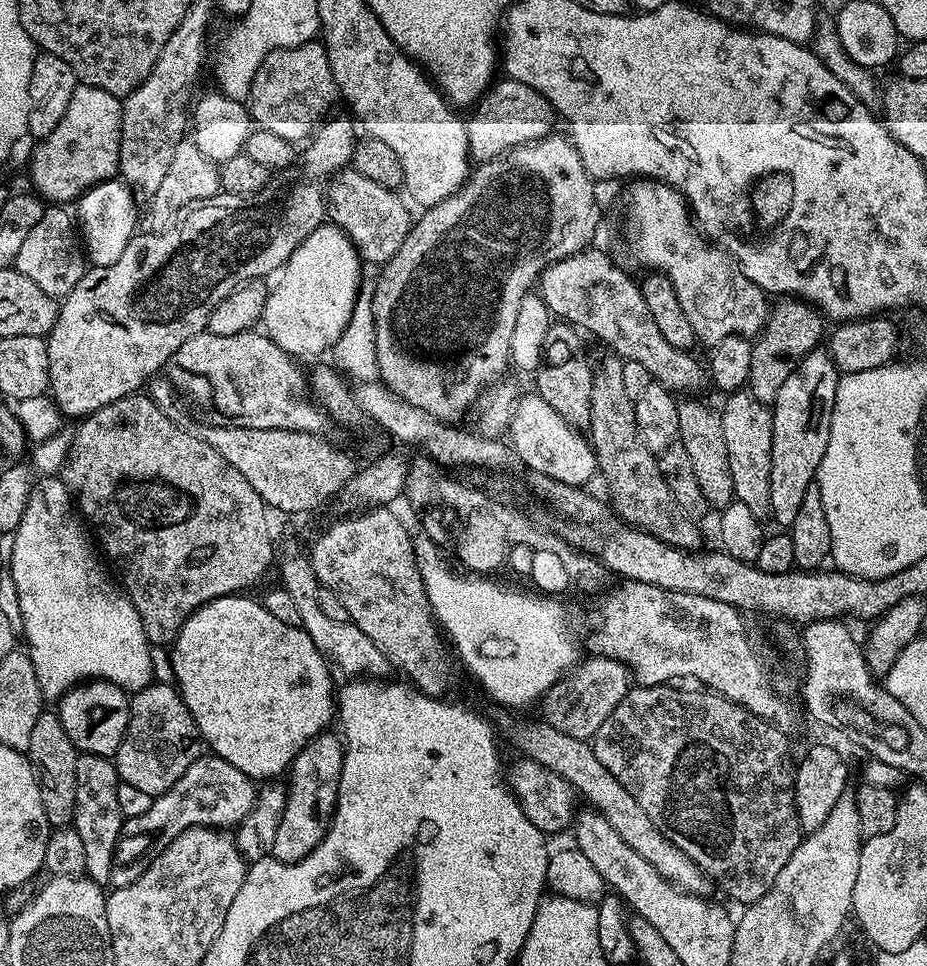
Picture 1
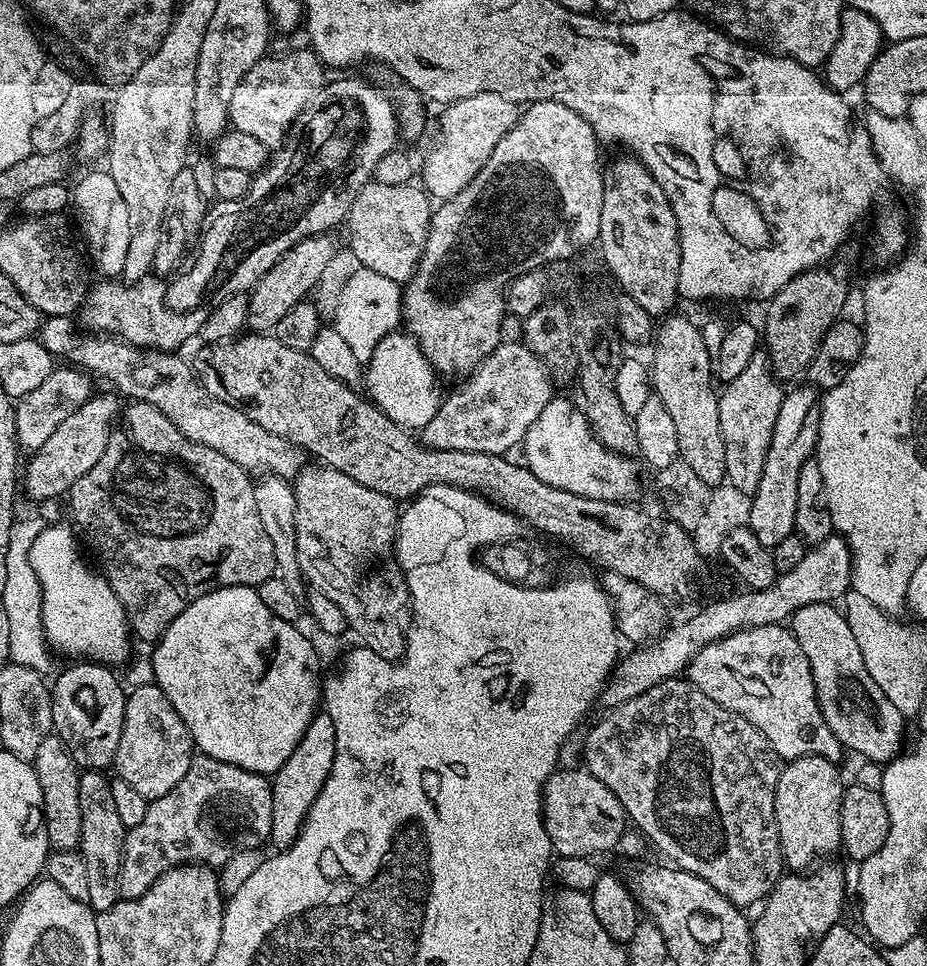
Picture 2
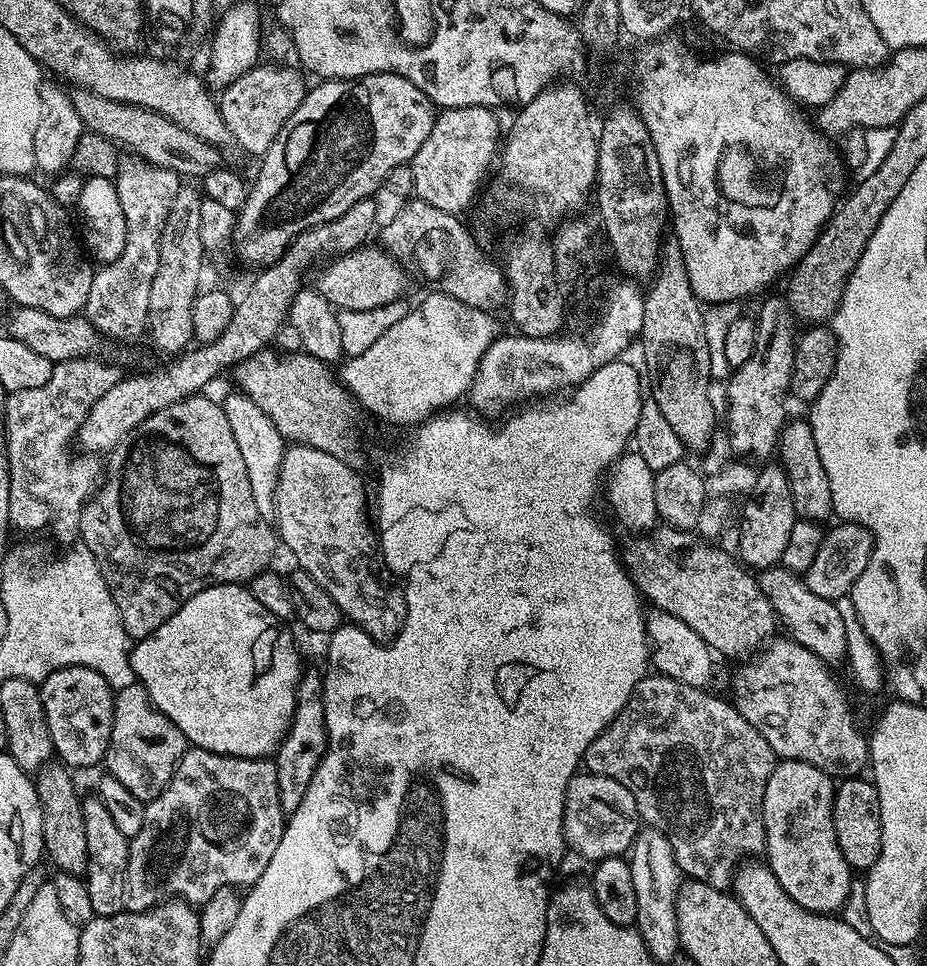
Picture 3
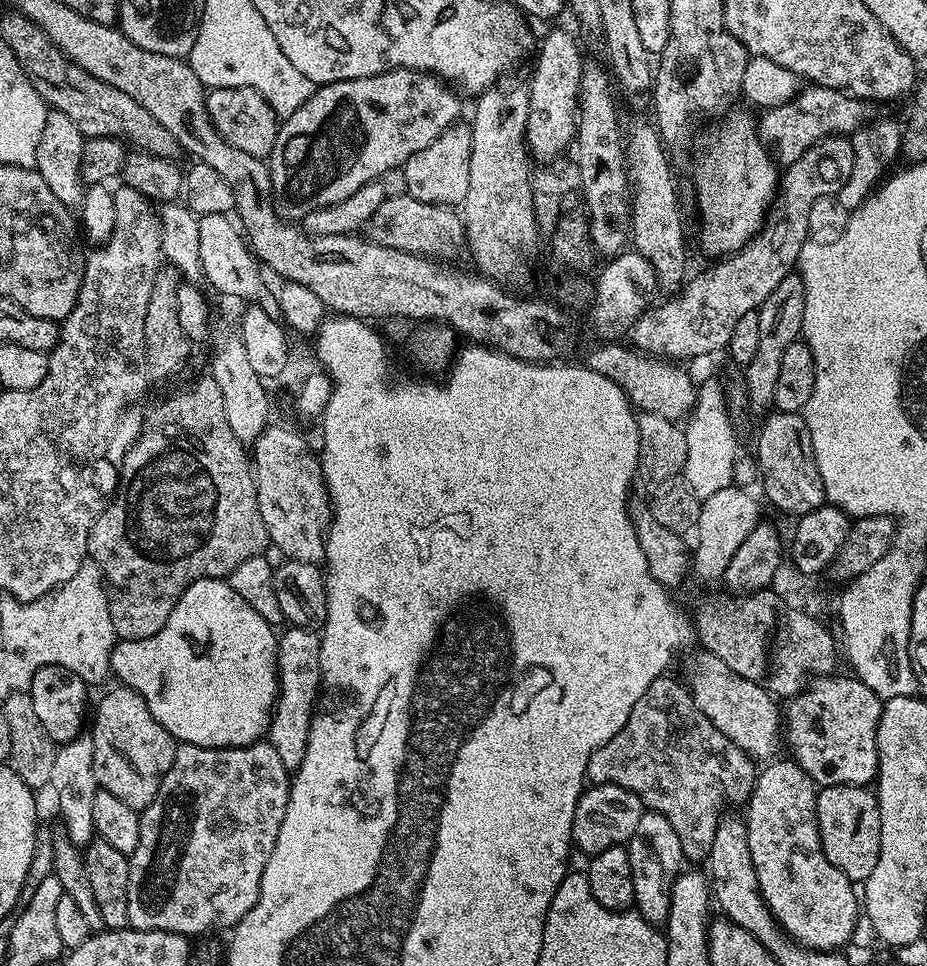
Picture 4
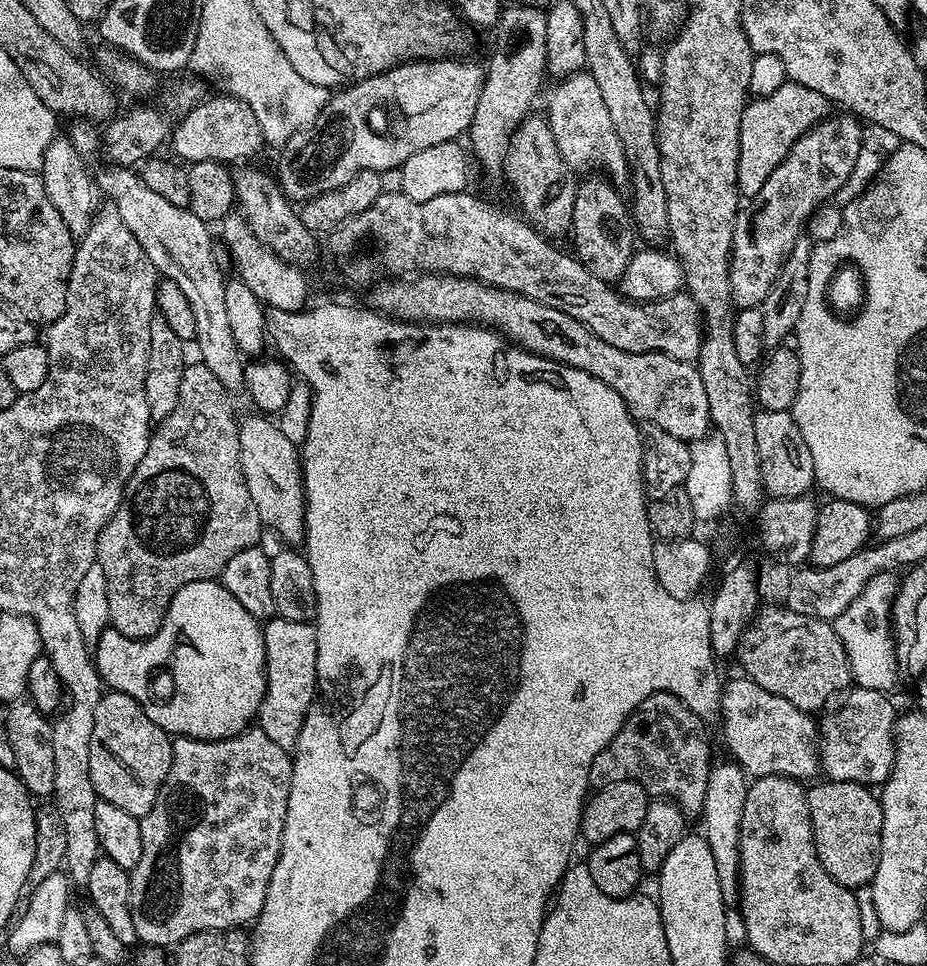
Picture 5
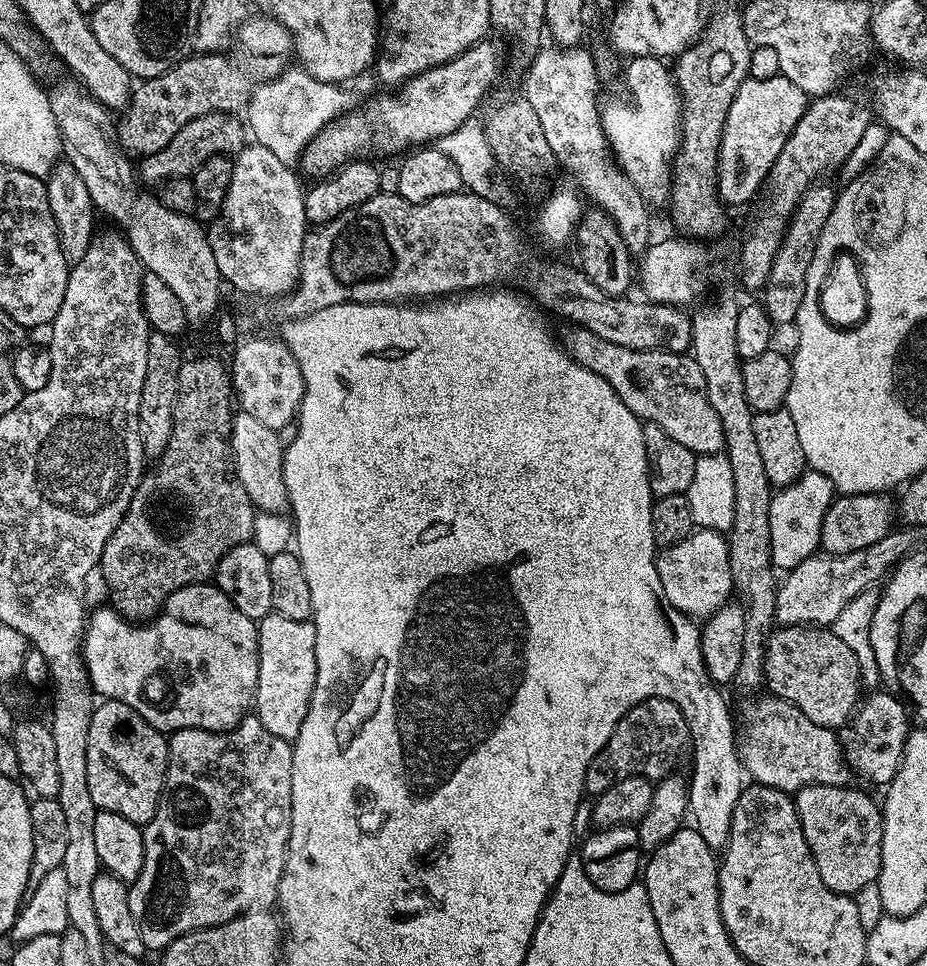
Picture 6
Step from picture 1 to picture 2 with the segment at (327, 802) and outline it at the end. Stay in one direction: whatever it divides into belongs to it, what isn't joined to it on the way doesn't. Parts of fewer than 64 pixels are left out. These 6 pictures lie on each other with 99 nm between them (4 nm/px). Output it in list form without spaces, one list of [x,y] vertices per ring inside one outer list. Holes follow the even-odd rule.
[[[317,711],[316,717],[310,722],[310,726],[306,726],[306,734],[302,734],[302,742],[298,742],[298,746],[294,746],[294,754],[290,754],[290,758],[286,758],[286,762],[274,773],[270,780],[272,785],[272,834],[270,844],[273,844],[273,849],[289,848],[299,838],[300,831],[304,828],[304,820],[308,817],[308,811],[312,809],[312,804],[318,798],[318,794],[334,766],[335,753],[336,731],[334,730],[334,722],[328,711]]]

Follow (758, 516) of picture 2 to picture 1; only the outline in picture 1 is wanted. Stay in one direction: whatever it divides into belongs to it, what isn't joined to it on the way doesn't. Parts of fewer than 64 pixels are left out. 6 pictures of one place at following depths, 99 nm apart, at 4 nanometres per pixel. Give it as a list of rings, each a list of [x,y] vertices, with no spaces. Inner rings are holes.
[[[817,350],[806,354],[802,362],[786,378],[782,390],[778,390],[778,398],[772,403],[772,449],[770,450],[770,513],[771,519],[781,524],[781,529],[791,529],[798,509],[802,507],[802,498],[806,498],[806,490],[816,479],[816,471],[820,468],[822,458],[826,454],[826,442],[830,442],[830,422],[832,411],[836,405],[838,382],[842,373],[834,366],[832,357],[827,351]]]

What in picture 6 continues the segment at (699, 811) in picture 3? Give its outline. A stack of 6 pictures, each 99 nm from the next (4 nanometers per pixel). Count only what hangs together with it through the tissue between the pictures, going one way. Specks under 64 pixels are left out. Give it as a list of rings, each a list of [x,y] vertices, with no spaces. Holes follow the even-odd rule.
[[[652,696],[638,706],[634,706],[620,719],[618,726],[614,726],[614,734],[610,734],[610,742],[606,742],[606,746],[602,746],[602,750],[596,755],[594,762],[590,762],[590,766],[586,770],[585,793],[592,798],[598,797],[606,790],[610,790],[610,786],[614,786],[614,782],[622,782],[622,778],[631,776],[645,776],[647,780],[659,782],[664,776],[673,775],[675,768],[672,767],[679,762],[680,755],[683,754],[687,744],[689,747],[690,733],[684,711],[673,700]]]

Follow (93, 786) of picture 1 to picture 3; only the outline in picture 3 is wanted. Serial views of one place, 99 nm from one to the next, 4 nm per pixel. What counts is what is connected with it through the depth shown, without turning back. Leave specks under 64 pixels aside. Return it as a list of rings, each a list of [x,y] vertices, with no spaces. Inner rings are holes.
[[[99,795],[83,797],[82,818],[86,822],[86,854],[88,855],[88,870],[84,885],[90,894],[90,906],[94,906],[94,916],[113,916],[124,911],[130,840],[129,837],[121,834],[118,826],[110,819],[110,814],[100,801]]]

